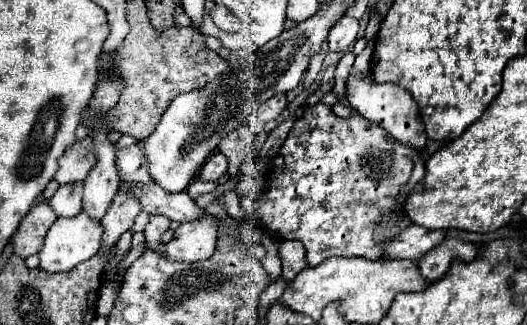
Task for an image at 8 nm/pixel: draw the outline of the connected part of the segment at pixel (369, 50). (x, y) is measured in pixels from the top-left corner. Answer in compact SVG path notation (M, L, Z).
M370 41L370 43L366 45L366 49L364 49L360 55L356 55L354 69L366 69L366 67L370 65L370 61L372 61L372 53L374 53L374 41Z

